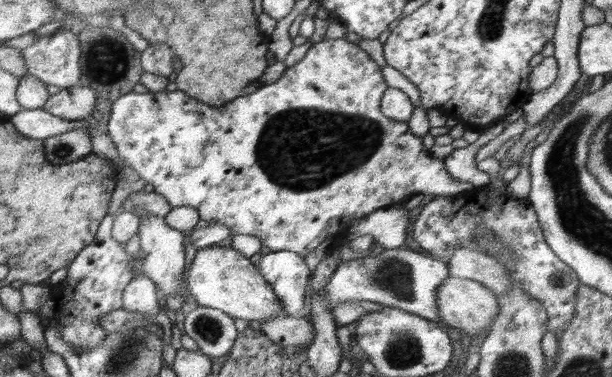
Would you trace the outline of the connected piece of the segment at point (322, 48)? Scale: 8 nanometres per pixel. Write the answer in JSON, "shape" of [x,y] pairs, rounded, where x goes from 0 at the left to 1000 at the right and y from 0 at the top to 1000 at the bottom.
{"shape":[[[565,101],[531,103],[511,117],[493,159],[469,178],[451,218],[430,223],[415,247],[379,263],[359,289],[340,284],[337,273],[324,271],[317,257],[291,236],[232,249],[209,244],[183,276],[175,347],[193,395],[193,411],[206,427],[206,438],[221,448],[229,472],[252,493],[250,507],[266,517],[281,549],[294,549],[297,541],[317,549],[324,560],[325,581],[343,592],[369,594],[382,626],[422,629],[428,650],[440,655],[444,668],[480,666],[487,676],[500,679],[546,618],[559,613],[562,602],[574,602],[578,581],[605,570],[616,554],[636,549],[657,533],[660,523],[688,512],[725,523],[763,512],[775,499],[768,485],[742,477],[724,424],[708,416],[703,398],[693,393],[690,363],[673,353],[665,324],[647,321],[624,305],[623,263],[634,233],[624,186],[595,130],[567,109]]]}

